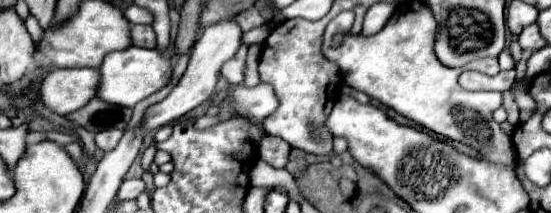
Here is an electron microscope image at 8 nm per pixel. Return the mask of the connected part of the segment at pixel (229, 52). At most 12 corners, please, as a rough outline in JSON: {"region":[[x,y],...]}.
{"region":[[233,18],[205,26],[165,100],[145,110],[145,132],[209,100],[221,64],[237,52]]}

